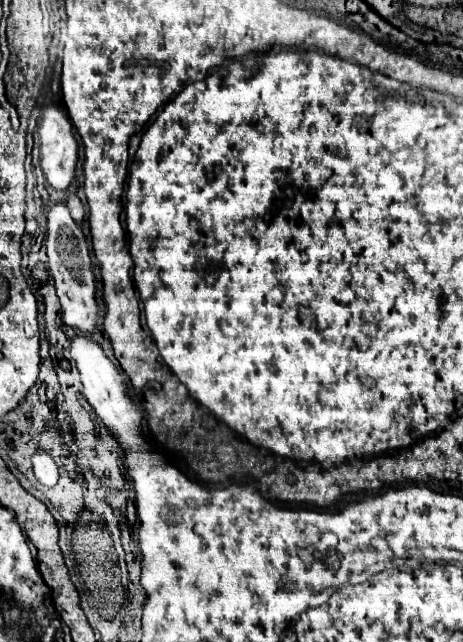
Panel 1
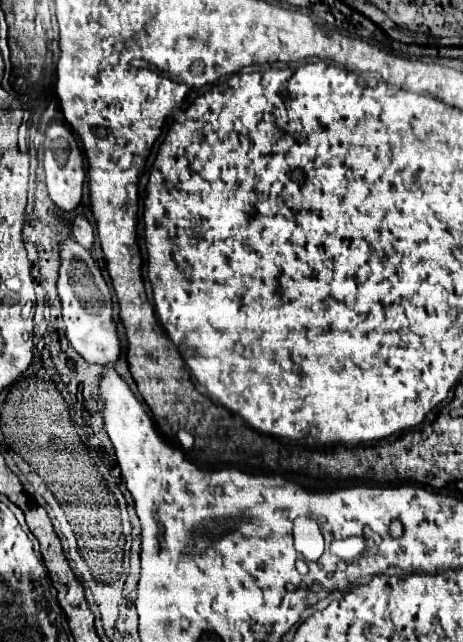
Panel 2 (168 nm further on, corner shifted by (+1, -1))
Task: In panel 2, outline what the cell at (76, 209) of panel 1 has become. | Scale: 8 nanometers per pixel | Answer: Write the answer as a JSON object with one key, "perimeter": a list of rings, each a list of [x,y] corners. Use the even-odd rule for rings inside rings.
{"perimeter":[[[77,217],[77,219],[73,221],[71,233],[73,233],[75,241],[79,241],[79,243],[81,243],[81,245],[83,245],[87,251],[91,251],[95,235],[93,235],[93,227],[89,225],[89,221],[87,221],[85,217]]]}

